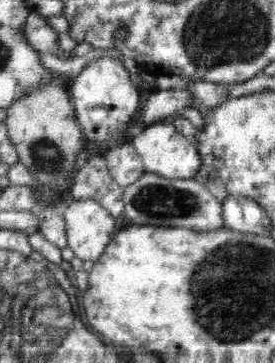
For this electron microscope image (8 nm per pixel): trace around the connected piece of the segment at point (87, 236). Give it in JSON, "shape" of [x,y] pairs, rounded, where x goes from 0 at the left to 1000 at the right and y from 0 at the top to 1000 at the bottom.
{"shape":[[[269,548],[229,584],[244,642],[244,675],[284,713],[349,722],[371,702],[385,672],[411,656],[400,645],[422,625],[422,601],[400,592],[396,579],[378,576],[342,548]]]}

